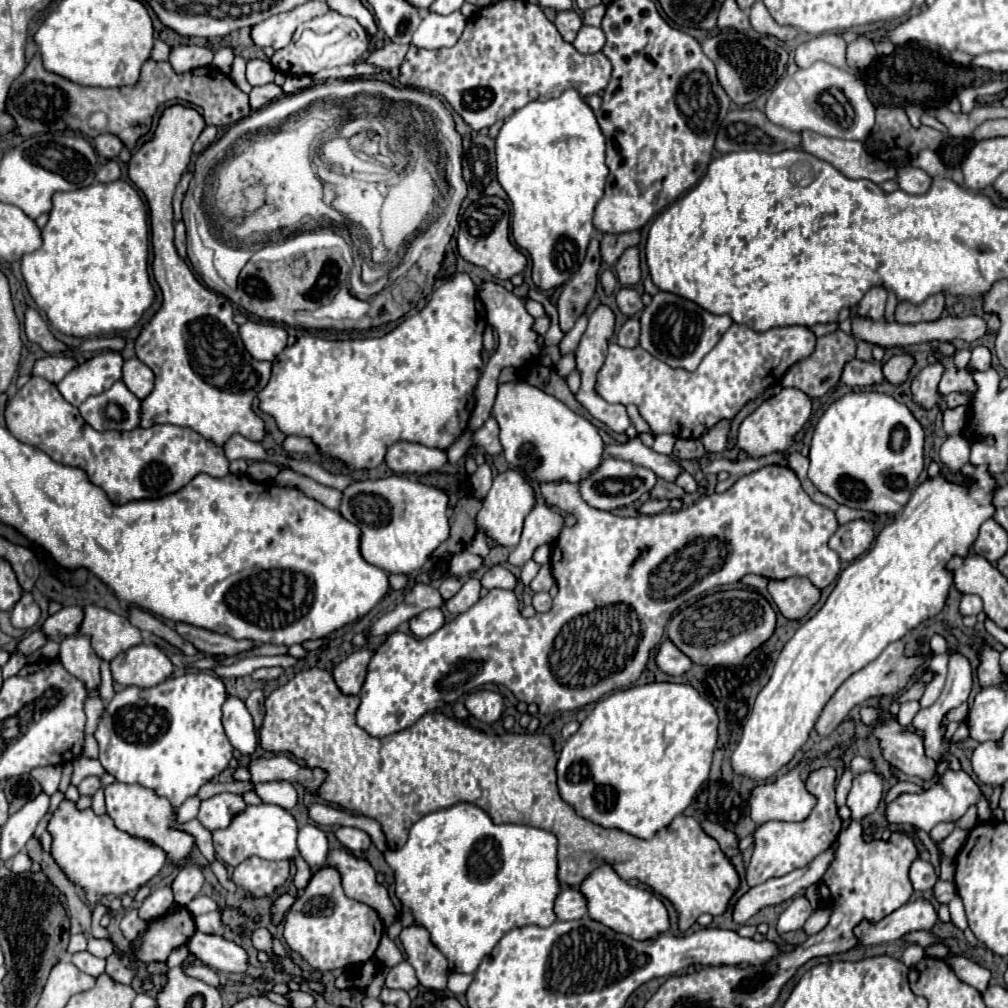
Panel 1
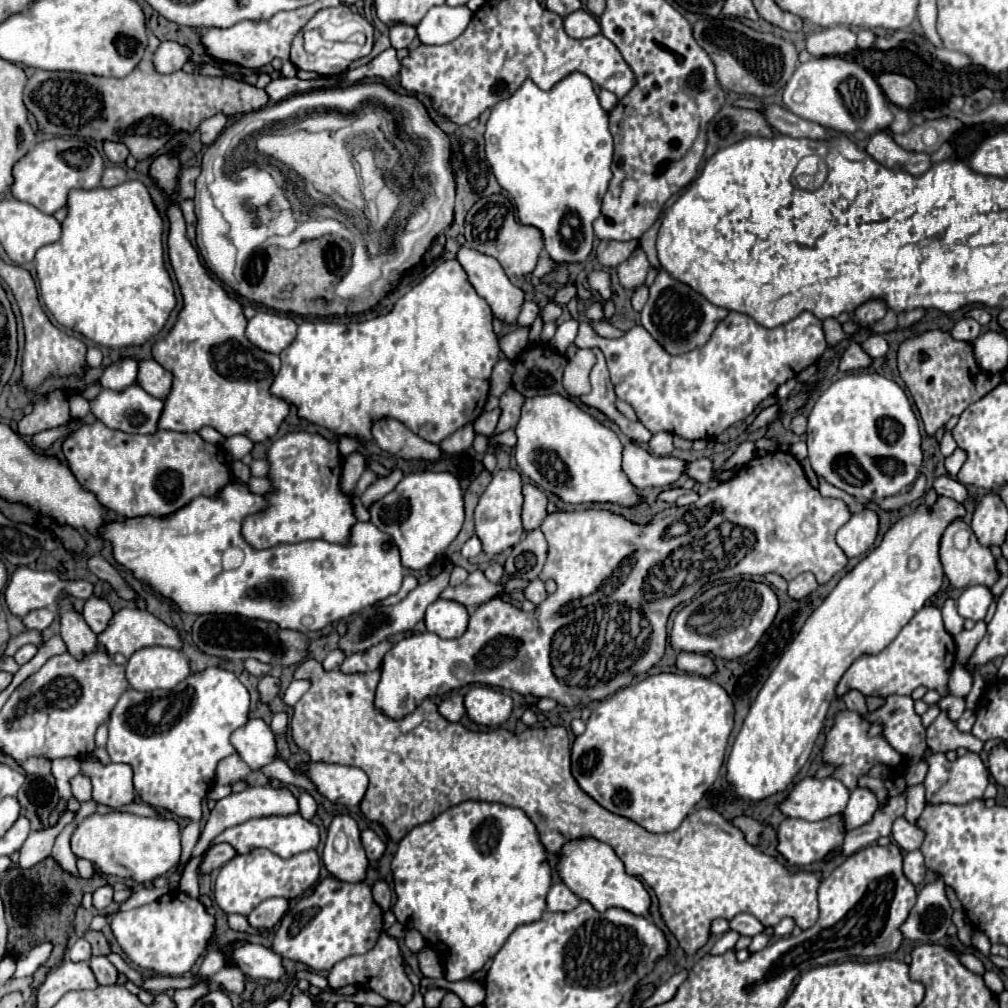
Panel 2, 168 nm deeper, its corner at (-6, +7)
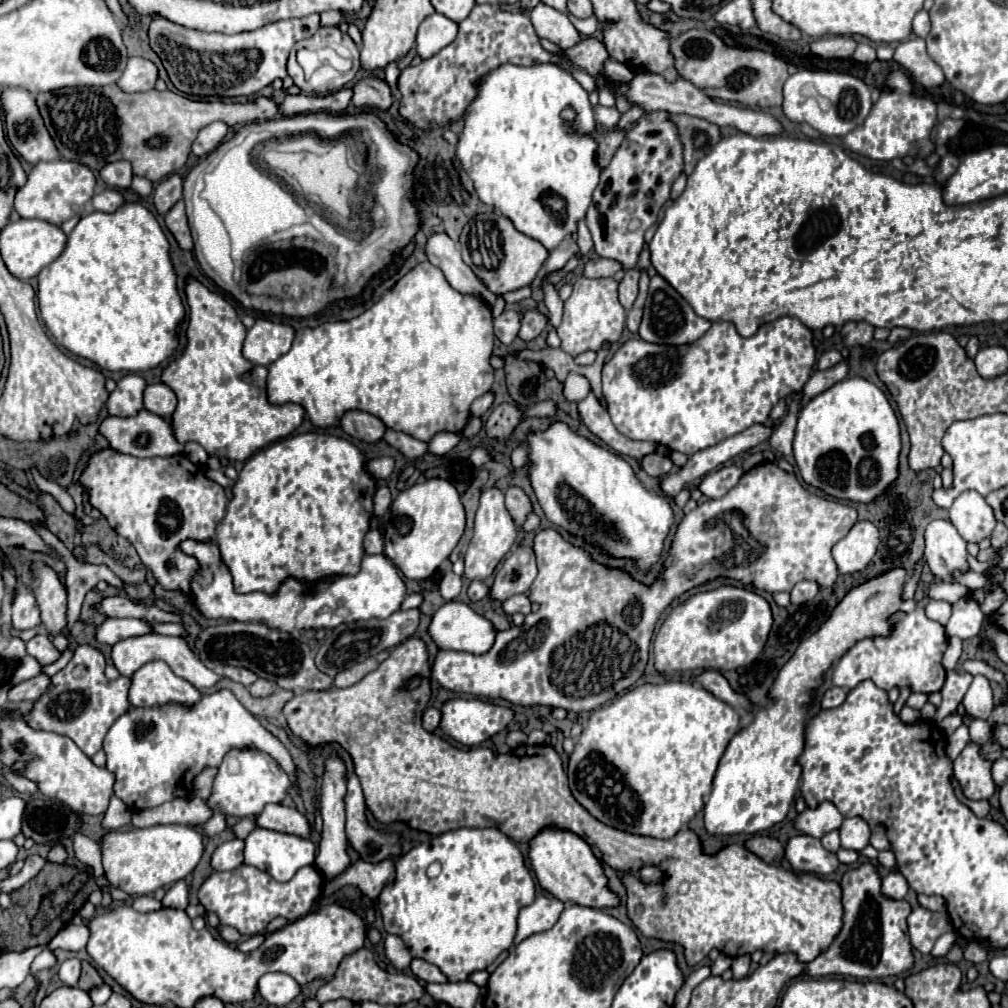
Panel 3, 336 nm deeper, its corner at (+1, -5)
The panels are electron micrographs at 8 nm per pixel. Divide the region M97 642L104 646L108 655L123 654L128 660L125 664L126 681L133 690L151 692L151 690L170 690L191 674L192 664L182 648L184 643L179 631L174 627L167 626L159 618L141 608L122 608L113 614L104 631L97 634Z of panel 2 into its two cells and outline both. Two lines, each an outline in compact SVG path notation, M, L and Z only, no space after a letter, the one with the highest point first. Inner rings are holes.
M122 608L113 614L104 631L97 634L97 642L104 646L108 655L123 654L128 659L136 650L147 646L165 646L182 649L184 643L179 631L174 627L167 626L159 618L141 608Z
M147 646L136 650L125 664L126 681L133 690L170 690L191 674L192 664L182 649Z

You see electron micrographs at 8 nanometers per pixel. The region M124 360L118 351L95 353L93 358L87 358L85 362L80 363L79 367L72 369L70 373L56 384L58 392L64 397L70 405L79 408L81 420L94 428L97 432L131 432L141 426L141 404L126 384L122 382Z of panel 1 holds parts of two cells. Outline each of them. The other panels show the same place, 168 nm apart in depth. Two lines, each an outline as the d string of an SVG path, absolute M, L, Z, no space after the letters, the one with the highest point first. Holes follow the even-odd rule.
M118 351L95 353L93 358L87 358L56 384L58 392L70 405L79 408L88 397L100 395L110 389L116 381L122 380L124 362Z
M121 380L104 393L88 397L79 412L81 420L97 432L131 432L141 426L141 404Z

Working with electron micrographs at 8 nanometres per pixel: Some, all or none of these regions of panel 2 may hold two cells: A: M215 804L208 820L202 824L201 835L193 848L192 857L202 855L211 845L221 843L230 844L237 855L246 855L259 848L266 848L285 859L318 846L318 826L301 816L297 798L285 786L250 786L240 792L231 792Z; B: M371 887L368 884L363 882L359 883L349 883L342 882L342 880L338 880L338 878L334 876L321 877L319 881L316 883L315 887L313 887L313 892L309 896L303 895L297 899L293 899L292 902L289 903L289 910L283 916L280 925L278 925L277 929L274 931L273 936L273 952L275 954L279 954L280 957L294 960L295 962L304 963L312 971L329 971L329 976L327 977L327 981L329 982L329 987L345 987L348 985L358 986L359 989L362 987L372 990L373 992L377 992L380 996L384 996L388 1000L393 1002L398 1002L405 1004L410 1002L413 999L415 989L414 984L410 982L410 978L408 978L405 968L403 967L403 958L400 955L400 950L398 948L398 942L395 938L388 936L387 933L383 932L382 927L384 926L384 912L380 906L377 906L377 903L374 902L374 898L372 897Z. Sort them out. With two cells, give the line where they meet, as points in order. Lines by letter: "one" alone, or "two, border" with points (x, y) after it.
A: two, border (298, 812), (247, 819), (224, 829), (210, 841), (211, 844)
B: two, border (382, 932), (373, 946), (365, 953), (348, 955), (340, 959), (329, 971)

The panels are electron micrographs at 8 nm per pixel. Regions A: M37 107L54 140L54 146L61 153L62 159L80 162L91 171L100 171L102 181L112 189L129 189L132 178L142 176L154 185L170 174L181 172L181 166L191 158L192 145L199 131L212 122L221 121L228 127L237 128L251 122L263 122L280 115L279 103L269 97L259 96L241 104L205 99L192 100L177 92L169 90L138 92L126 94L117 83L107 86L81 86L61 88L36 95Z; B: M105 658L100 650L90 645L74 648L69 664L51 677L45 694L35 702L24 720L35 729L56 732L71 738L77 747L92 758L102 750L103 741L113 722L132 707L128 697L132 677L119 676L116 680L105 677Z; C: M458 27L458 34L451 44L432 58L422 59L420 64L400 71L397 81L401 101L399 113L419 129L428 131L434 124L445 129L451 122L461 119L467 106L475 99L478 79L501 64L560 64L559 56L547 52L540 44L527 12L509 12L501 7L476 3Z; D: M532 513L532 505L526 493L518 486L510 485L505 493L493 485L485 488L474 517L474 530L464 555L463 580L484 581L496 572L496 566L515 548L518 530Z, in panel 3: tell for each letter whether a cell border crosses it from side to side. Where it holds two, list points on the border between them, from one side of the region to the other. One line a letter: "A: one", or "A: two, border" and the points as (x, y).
A: two, border (100, 171), (110, 162), (125, 159), (131, 165), (133, 175)
B: one
C: one
D: two, border (504, 493), (504, 506), (519, 529)

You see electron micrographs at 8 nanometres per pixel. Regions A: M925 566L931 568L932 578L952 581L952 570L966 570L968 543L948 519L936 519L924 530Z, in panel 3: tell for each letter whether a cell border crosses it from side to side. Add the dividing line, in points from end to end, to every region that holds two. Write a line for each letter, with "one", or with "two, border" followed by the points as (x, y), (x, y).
A: one

